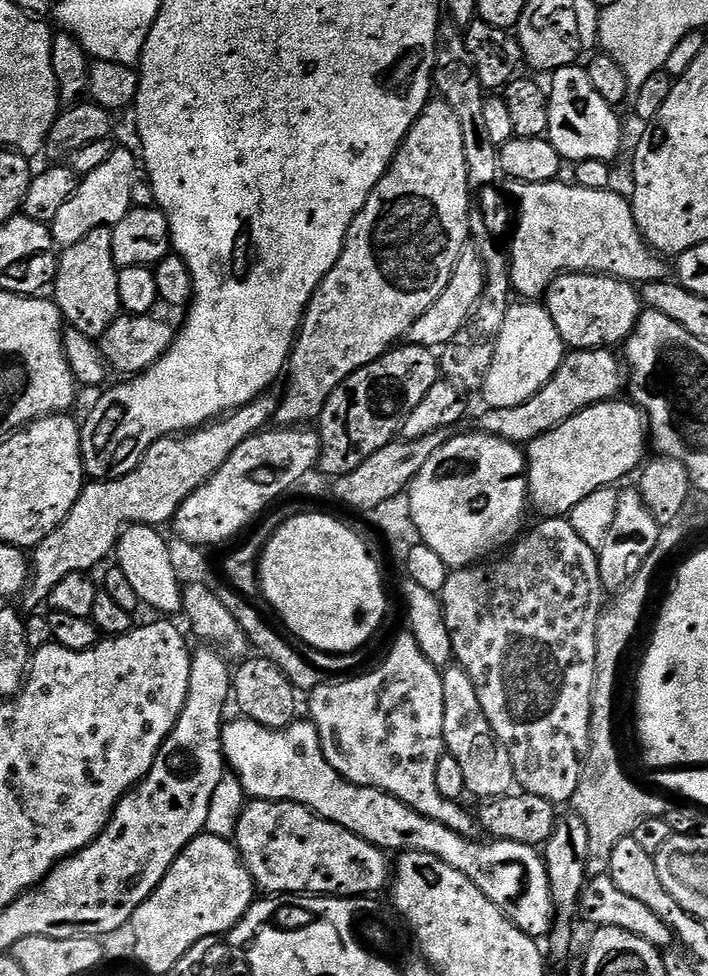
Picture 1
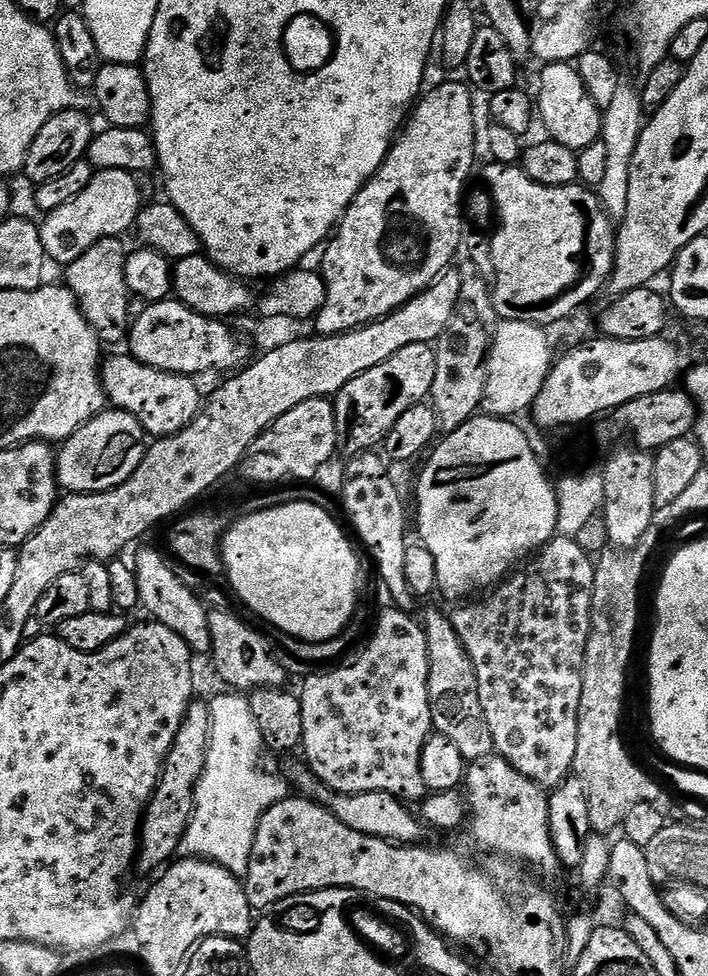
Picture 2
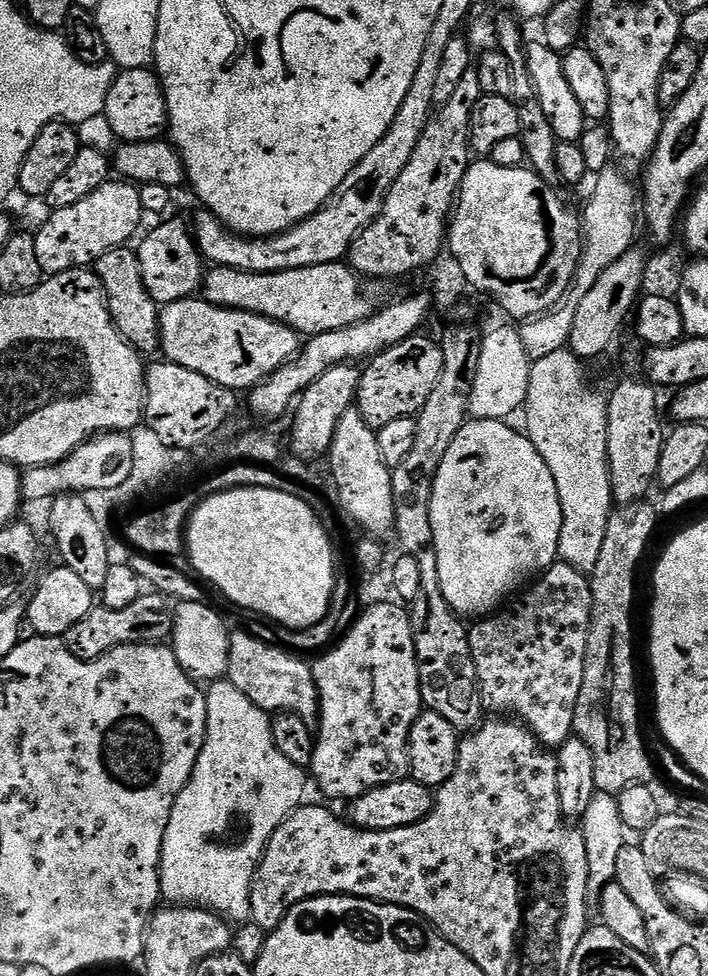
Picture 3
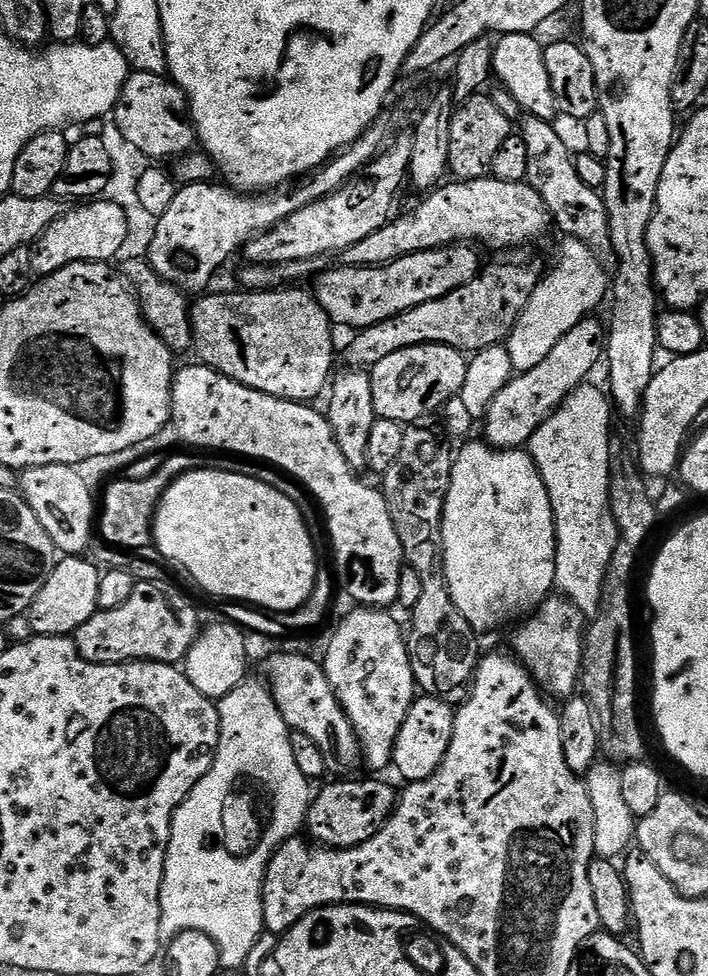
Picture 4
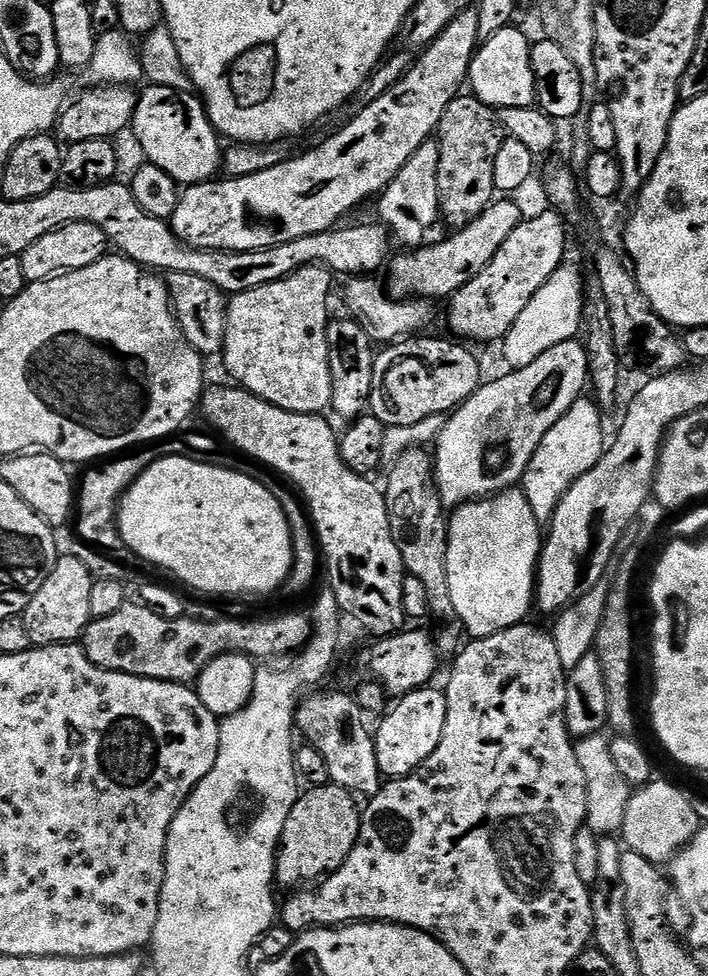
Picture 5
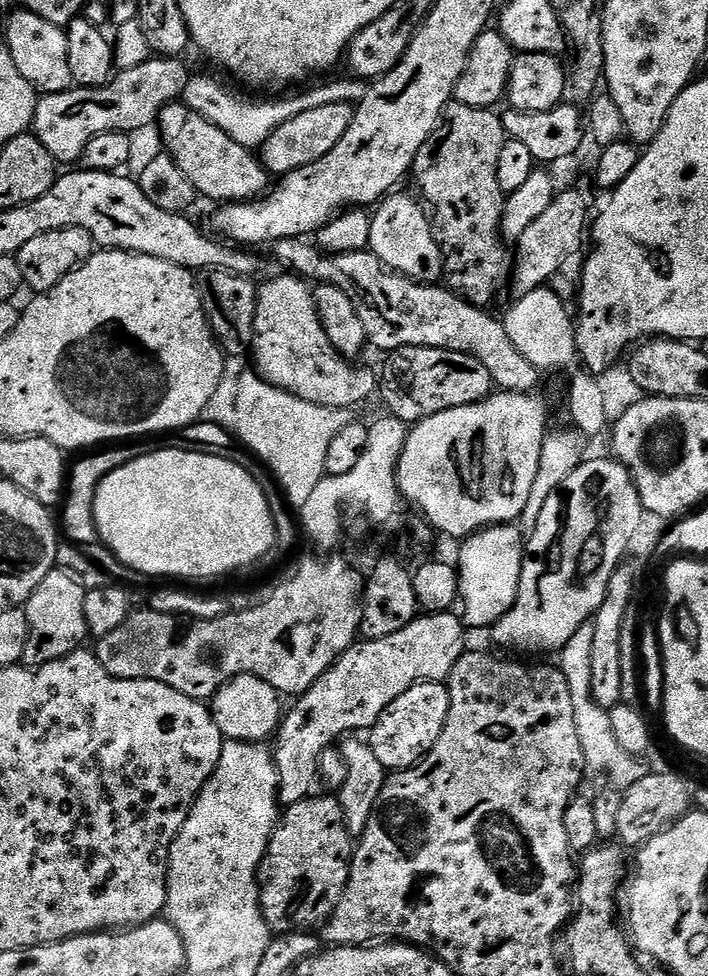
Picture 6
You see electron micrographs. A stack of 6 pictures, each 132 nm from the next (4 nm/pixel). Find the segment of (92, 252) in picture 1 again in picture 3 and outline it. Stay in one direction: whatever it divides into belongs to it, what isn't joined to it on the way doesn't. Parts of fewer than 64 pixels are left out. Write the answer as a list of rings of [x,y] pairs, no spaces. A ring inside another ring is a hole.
[[[131,247],[115,248],[96,261],[94,271],[104,287],[104,298],[108,301],[108,309],[117,330],[125,340],[141,354],[160,352],[160,309],[154,298],[146,290],[146,282],[142,282],[140,257]]]

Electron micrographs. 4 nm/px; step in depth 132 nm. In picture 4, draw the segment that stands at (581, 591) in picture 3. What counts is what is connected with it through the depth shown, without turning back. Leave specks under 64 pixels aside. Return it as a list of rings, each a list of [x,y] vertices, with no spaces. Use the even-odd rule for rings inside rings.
[[[550,594],[520,626],[512,636],[511,651],[515,659],[527,668],[532,679],[549,697],[557,696],[557,701],[563,702],[577,695],[582,684],[586,635],[586,618],[578,606],[574,606],[574,602],[565,596]]]

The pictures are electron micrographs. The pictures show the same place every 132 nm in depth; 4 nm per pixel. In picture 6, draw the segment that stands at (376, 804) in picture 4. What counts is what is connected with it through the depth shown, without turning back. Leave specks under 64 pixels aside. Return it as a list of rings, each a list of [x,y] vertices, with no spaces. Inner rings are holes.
[[[313,794],[302,802],[287,805],[271,834],[258,877],[260,909],[269,929],[276,934],[319,929],[334,914],[352,869],[354,837],[346,830],[346,818],[339,799],[332,794]]]

